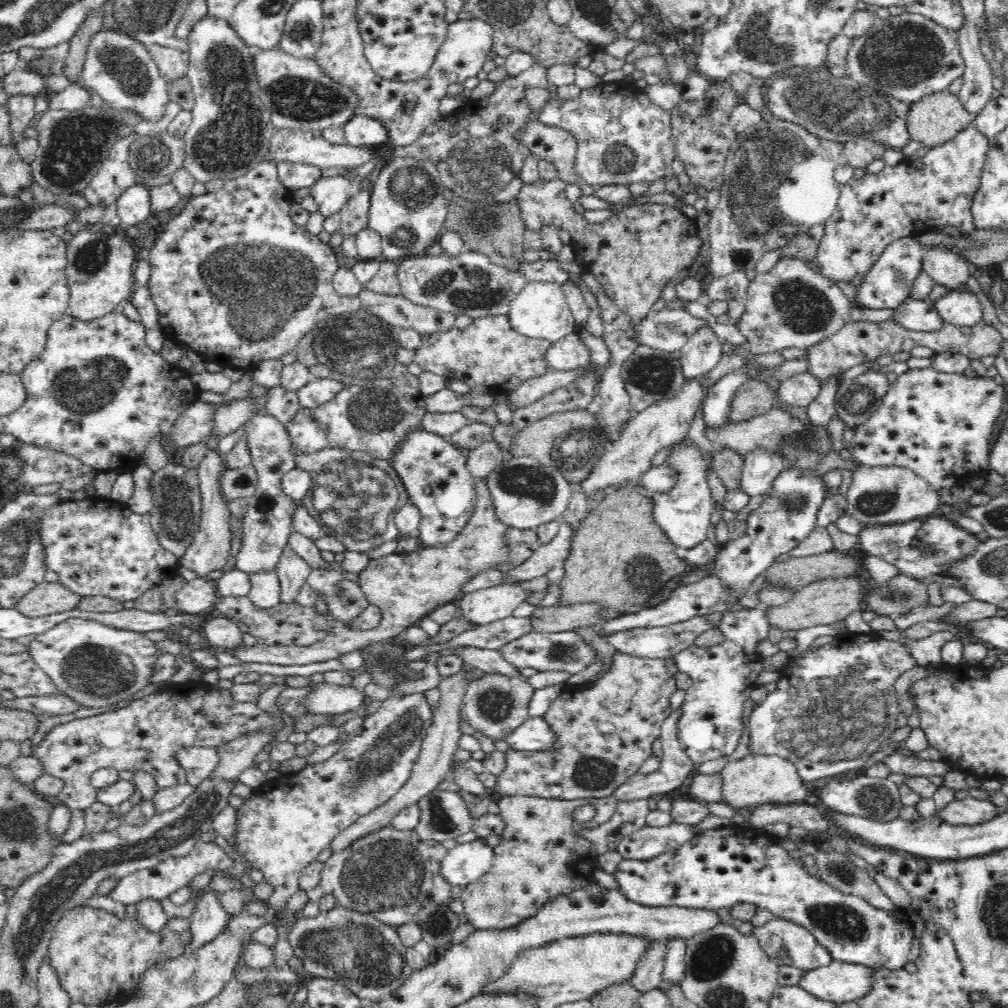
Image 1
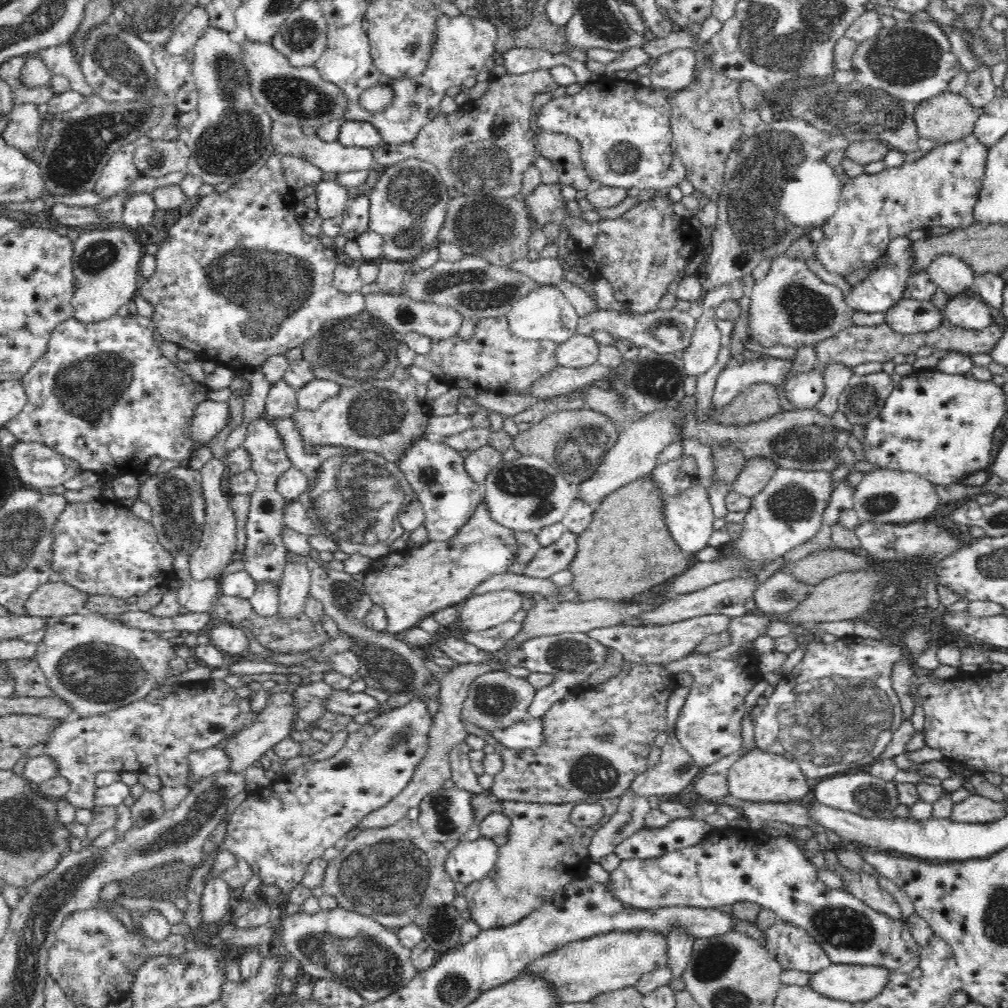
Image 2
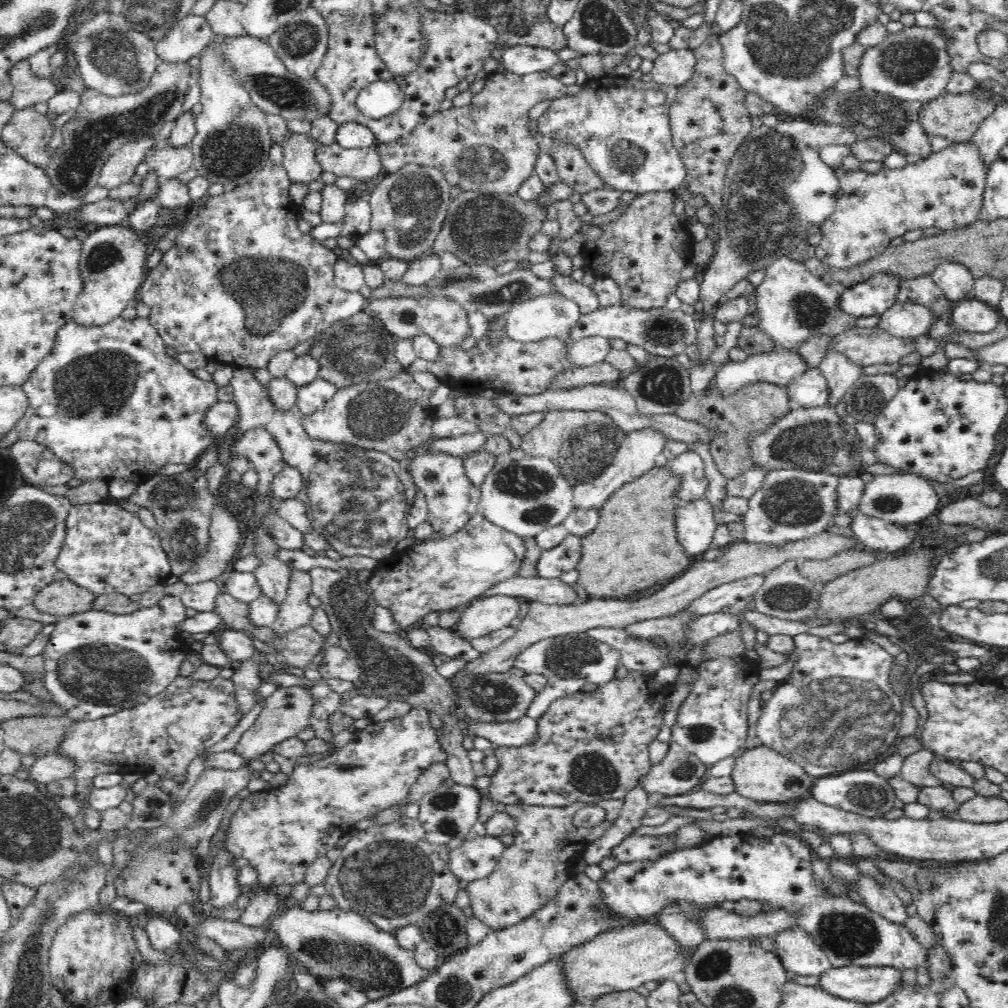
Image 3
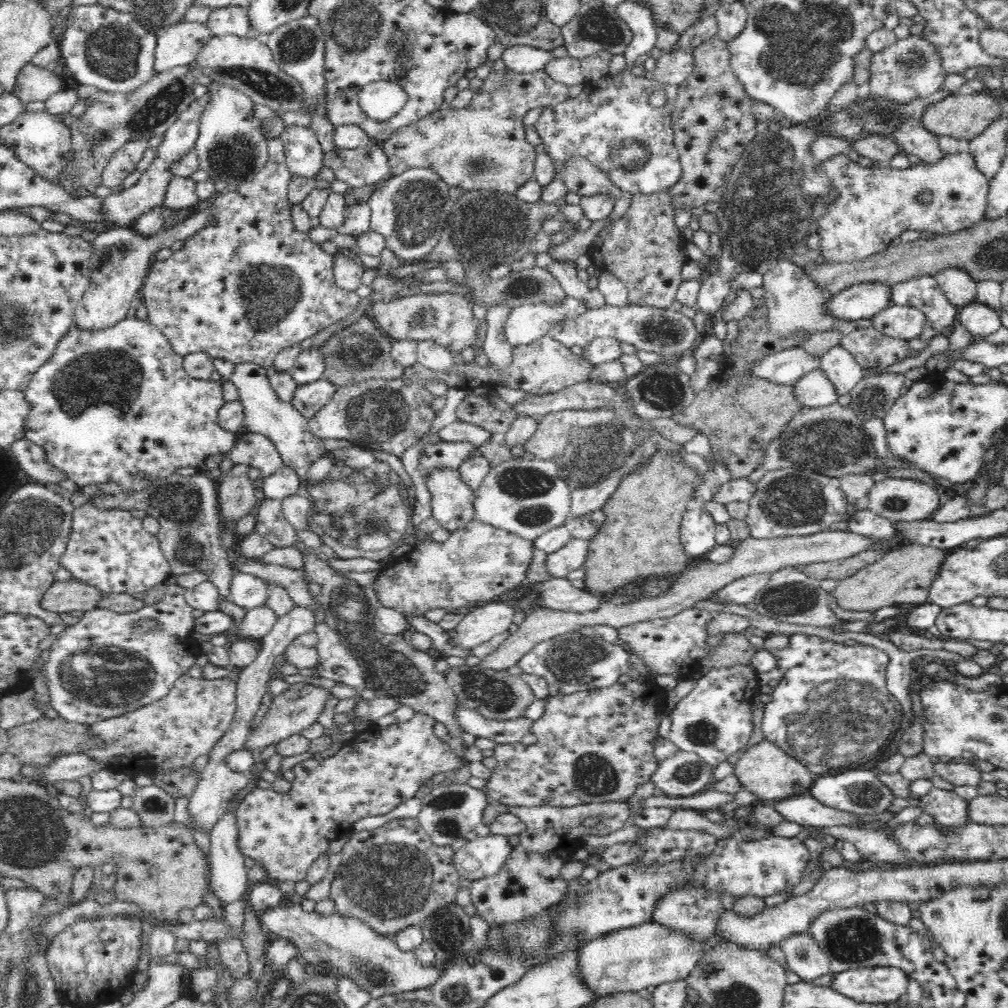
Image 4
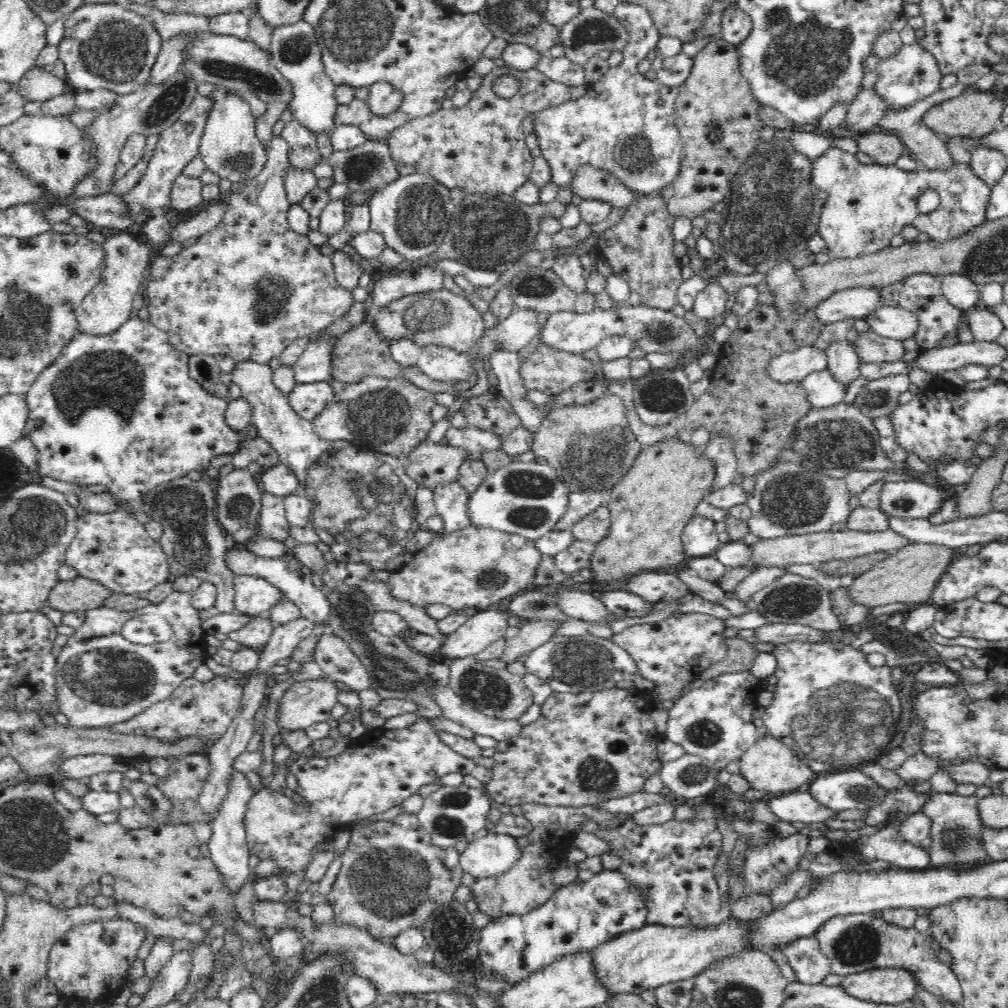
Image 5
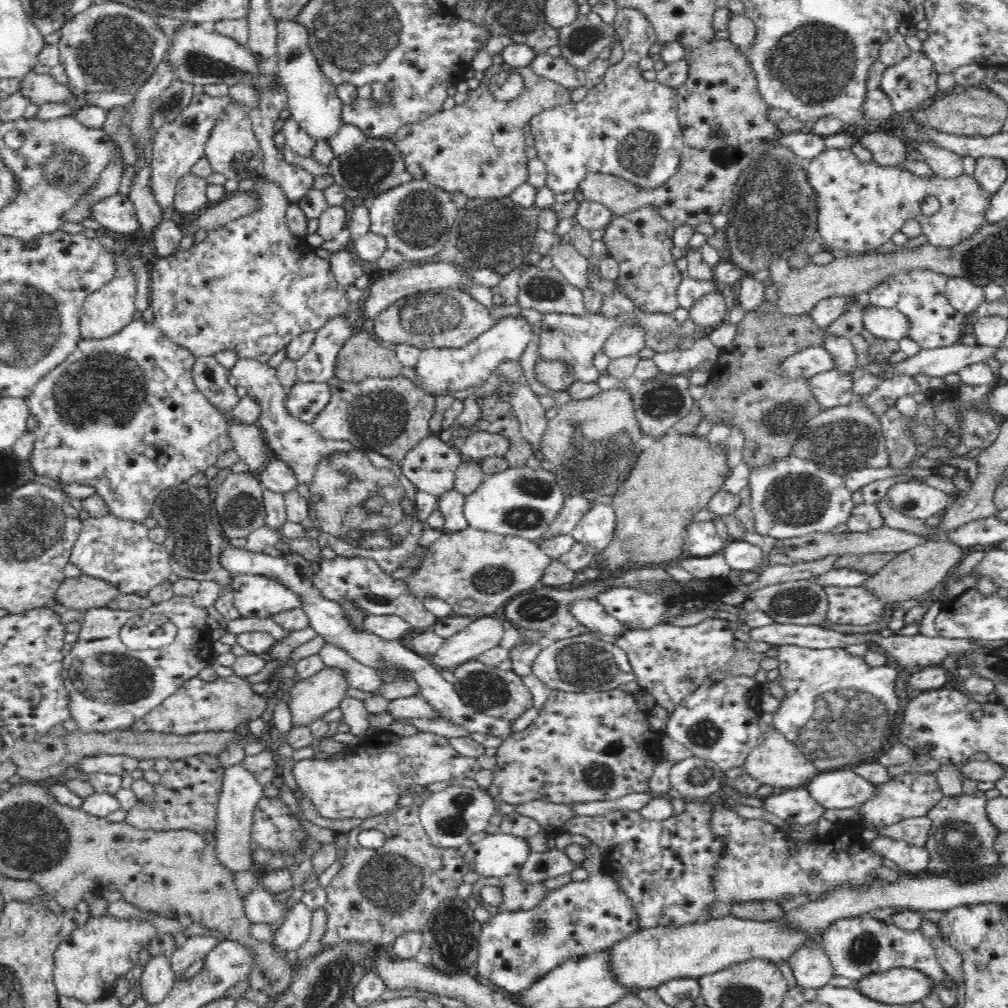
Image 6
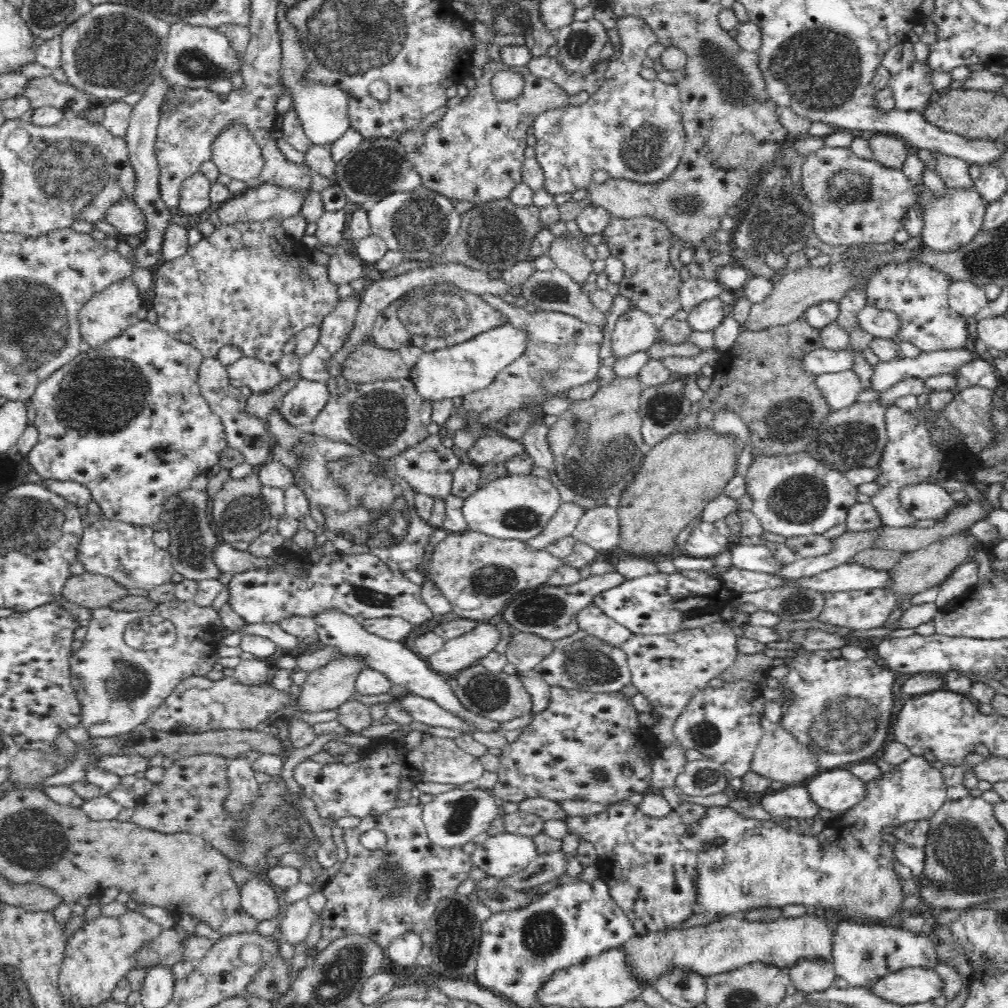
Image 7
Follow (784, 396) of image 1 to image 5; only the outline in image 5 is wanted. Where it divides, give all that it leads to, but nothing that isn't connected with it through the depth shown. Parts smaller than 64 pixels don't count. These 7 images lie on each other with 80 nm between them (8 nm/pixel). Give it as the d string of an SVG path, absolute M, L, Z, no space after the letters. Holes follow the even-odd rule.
M828 369L810 373L801 382L801 386L805 388L808 402L814 409L828 408L844 403L848 387L836 380Z

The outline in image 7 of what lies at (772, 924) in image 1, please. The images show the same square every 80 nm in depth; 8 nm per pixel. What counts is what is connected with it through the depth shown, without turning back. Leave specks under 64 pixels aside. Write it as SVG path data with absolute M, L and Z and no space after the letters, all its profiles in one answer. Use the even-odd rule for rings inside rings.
M802 959L791 969L788 976L791 984L798 991L813 993L832 987L837 978L832 961L818 961L818 959Z

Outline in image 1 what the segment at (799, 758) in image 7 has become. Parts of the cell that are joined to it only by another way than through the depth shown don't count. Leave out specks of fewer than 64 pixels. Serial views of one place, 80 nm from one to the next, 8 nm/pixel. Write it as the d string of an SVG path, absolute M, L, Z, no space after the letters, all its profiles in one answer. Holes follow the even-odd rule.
M750 754L742 759L730 761L721 771L723 778L723 803L730 807L752 808L767 803L805 802L808 787L798 774L793 762L778 755Z

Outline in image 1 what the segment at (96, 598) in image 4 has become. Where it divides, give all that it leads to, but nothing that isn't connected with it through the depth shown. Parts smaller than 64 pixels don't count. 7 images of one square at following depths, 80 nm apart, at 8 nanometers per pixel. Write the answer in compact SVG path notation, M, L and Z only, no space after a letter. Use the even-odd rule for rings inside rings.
M44 581L27 592L15 606L24 616L30 618L68 612L77 608L82 596L72 592L66 585Z

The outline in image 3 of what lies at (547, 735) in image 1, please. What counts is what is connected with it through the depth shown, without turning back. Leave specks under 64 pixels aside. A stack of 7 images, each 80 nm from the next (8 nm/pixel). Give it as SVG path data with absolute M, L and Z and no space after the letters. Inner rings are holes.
M466 716L463 727L470 736L486 738L497 747L520 747L534 743L537 735L537 720L530 716L522 716L511 722L484 722Z

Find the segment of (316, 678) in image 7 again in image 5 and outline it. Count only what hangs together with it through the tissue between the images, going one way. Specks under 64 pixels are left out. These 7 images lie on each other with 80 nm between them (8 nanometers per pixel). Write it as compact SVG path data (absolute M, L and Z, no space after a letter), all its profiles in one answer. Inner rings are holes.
M325 675L320 679L291 683L281 700L280 727L290 733L325 720L336 726L339 721L329 717L341 692L337 682Z

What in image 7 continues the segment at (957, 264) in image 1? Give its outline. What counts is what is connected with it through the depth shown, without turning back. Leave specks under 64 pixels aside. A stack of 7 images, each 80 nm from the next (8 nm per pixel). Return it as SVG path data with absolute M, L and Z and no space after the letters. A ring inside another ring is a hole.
M952 281L947 293L953 312L971 322L989 301L984 289L970 281Z

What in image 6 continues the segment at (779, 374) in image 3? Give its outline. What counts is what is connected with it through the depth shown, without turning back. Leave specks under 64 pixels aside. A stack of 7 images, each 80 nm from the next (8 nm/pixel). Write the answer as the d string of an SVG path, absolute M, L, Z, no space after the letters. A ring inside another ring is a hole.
M823 347L801 350L784 359L781 369L786 376L805 376L811 379L821 372L836 369L834 357Z

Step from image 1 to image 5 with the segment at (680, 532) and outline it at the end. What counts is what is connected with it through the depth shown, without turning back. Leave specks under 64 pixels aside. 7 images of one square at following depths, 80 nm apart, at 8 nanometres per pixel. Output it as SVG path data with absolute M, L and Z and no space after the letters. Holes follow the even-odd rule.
M694 515L684 527L682 538L685 558L715 554L721 547L719 536L715 532L715 522L710 518Z

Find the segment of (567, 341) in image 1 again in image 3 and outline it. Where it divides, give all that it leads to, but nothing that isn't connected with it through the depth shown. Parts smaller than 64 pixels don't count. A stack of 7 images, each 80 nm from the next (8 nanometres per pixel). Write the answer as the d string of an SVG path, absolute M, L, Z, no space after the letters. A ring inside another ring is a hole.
M592 336L580 342L572 342L569 346L569 359L577 366L589 367L604 362L612 349L609 339Z

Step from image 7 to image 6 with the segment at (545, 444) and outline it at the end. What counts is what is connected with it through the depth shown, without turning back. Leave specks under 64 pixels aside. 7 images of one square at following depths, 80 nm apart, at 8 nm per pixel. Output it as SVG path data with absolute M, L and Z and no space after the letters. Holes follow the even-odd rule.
M509 360L502 363L497 368L496 373L503 374L515 382L515 391L511 394L509 403L513 406L513 411L520 421L519 438L530 443L533 456L540 462L546 460L541 453L541 444L550 414L540 404L539 396L530 389L522 373L522 366L518 361Z

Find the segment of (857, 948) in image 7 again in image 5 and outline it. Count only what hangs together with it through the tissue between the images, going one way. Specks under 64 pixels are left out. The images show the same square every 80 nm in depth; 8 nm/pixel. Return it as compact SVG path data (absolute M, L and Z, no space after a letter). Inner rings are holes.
M854 913L846 916L834 916L827 920L816 933L820 949L831 962L831 973L843 977L859 972L881 968L904 968L913 972L919 980L920 988L958 1004L963 1000L963 992L956 973L938 961L937 946L929 933L920 933L915 928L900 928L888 924L873 913Z

